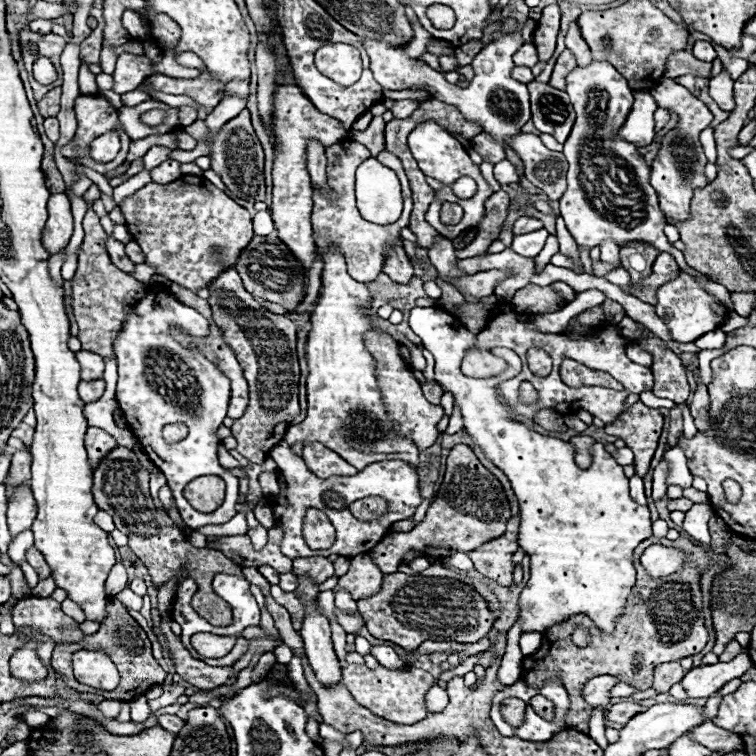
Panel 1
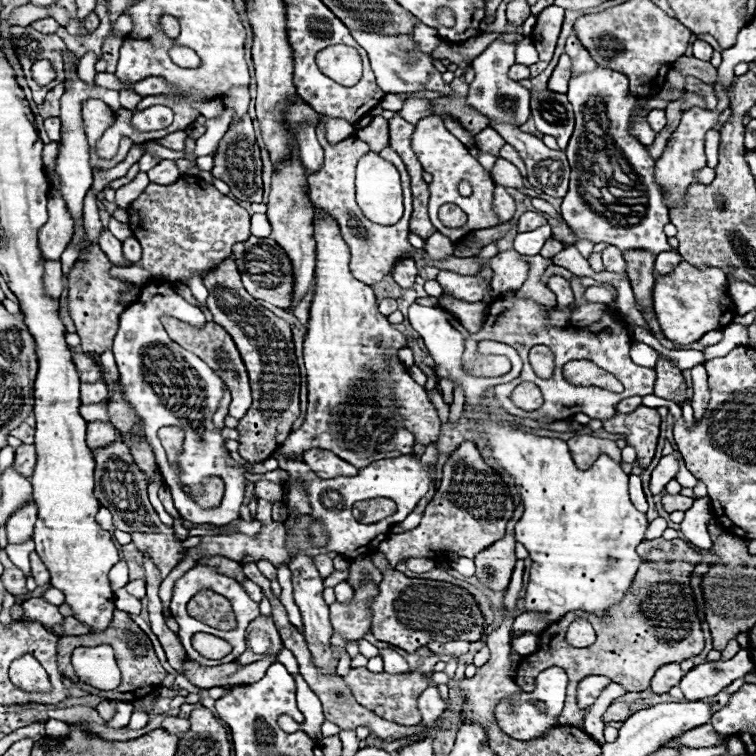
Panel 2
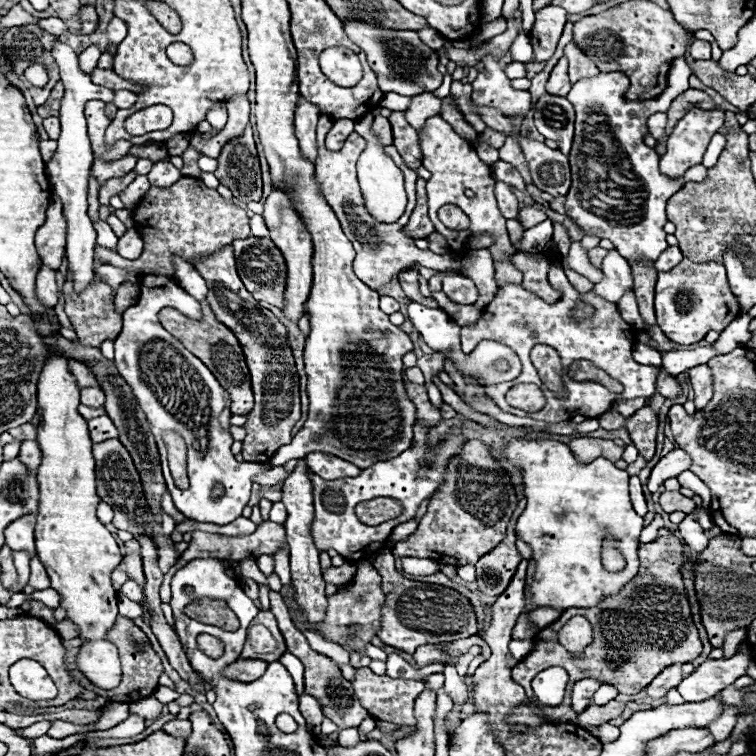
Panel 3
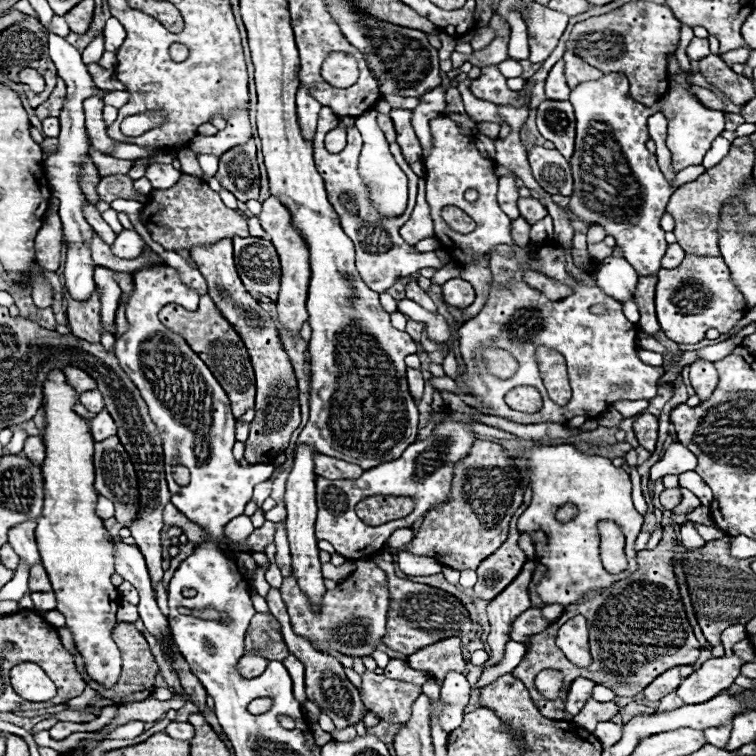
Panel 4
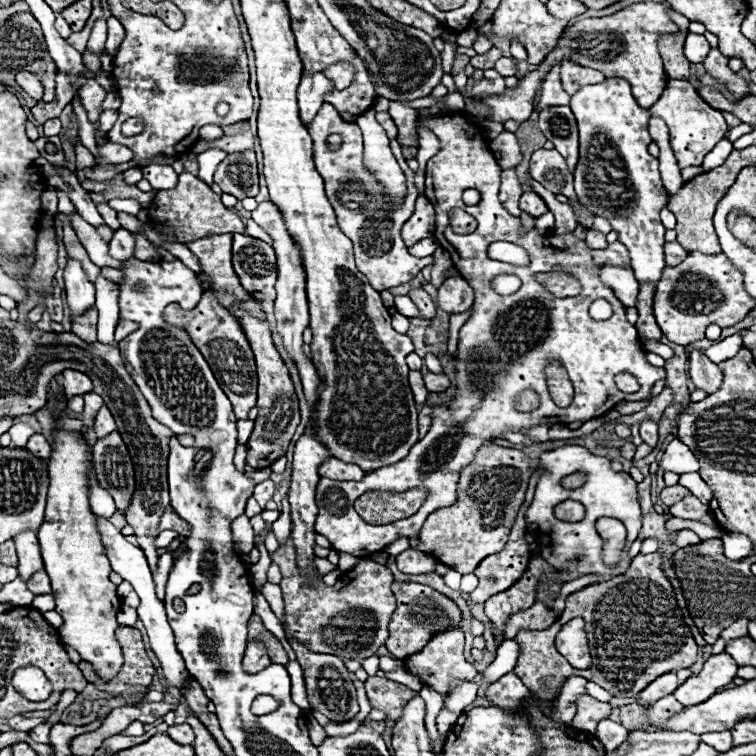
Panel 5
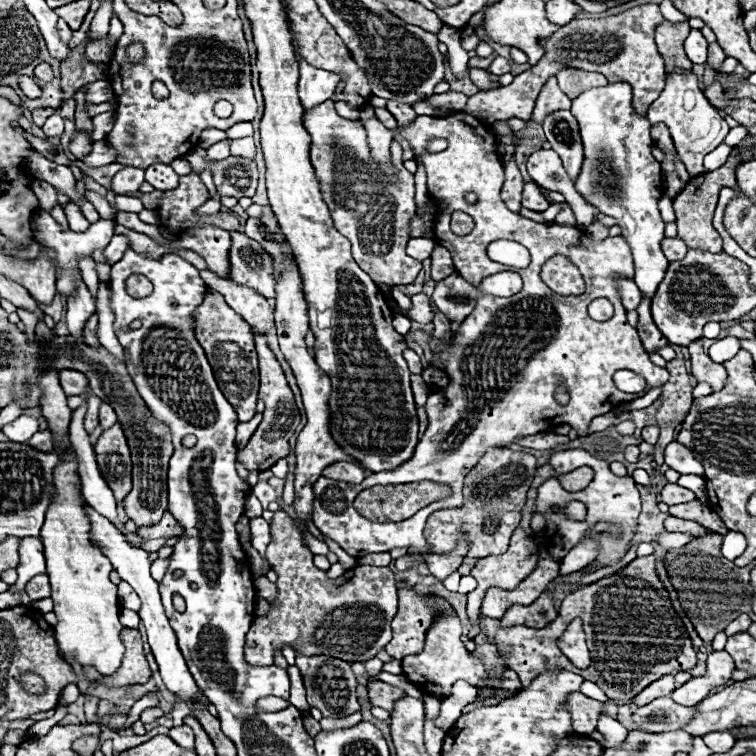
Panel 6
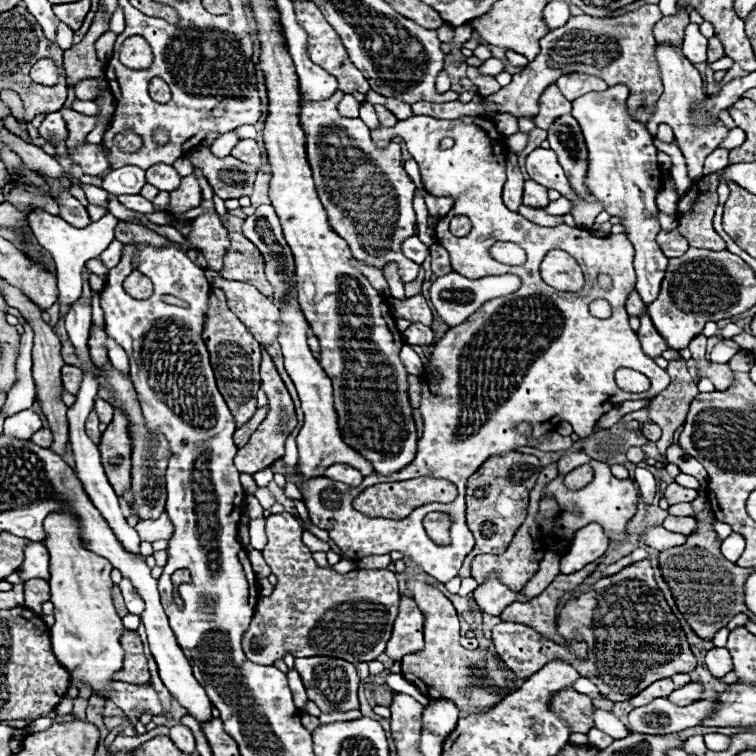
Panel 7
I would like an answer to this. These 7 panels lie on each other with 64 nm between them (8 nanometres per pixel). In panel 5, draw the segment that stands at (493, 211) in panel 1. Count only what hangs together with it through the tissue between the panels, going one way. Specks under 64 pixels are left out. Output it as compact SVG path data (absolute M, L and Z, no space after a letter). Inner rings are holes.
M508 168L502 172L502 186L500 186L500 202L512 216L520 216L518 200L522 194L522 184L518 180L516 168Z

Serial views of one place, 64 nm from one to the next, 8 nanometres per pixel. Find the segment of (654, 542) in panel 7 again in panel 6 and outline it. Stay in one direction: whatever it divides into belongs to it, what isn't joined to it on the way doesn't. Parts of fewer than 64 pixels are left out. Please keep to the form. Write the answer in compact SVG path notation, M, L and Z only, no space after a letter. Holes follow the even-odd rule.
M662 532L656 536L656 544L670 550L670 548L680 548L680 546L688 544L692 538L694 538L692 534L666 534L666 532Z

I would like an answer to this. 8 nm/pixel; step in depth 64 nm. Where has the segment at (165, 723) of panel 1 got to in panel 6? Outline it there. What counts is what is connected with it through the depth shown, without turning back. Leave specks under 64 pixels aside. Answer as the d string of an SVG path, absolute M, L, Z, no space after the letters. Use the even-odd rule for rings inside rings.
M182 724L182 726L174 726L170 728L170 734L168 734L180 748L186 748L186 750L192 750L194 748L194 734L192 734L192 728Z

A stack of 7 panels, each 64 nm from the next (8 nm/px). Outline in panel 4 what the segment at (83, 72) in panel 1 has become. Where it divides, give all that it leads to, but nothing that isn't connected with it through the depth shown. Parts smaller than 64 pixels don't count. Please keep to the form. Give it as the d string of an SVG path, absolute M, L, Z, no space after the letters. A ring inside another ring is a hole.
M96 36L96 38L86 46L86 50L82 52L82 60L84 60L86 64L98 62L102 54L104 54L104 38L102 38L102 36Z

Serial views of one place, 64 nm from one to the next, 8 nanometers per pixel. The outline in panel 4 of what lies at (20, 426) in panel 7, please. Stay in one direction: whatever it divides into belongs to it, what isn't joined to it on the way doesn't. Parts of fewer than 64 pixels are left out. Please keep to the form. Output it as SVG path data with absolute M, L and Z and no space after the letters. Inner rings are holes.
M14 430L14 436L12 436L12 442L6 446L8 452L20 452L24 448L24 442L26 442L28 434L24 430Z

